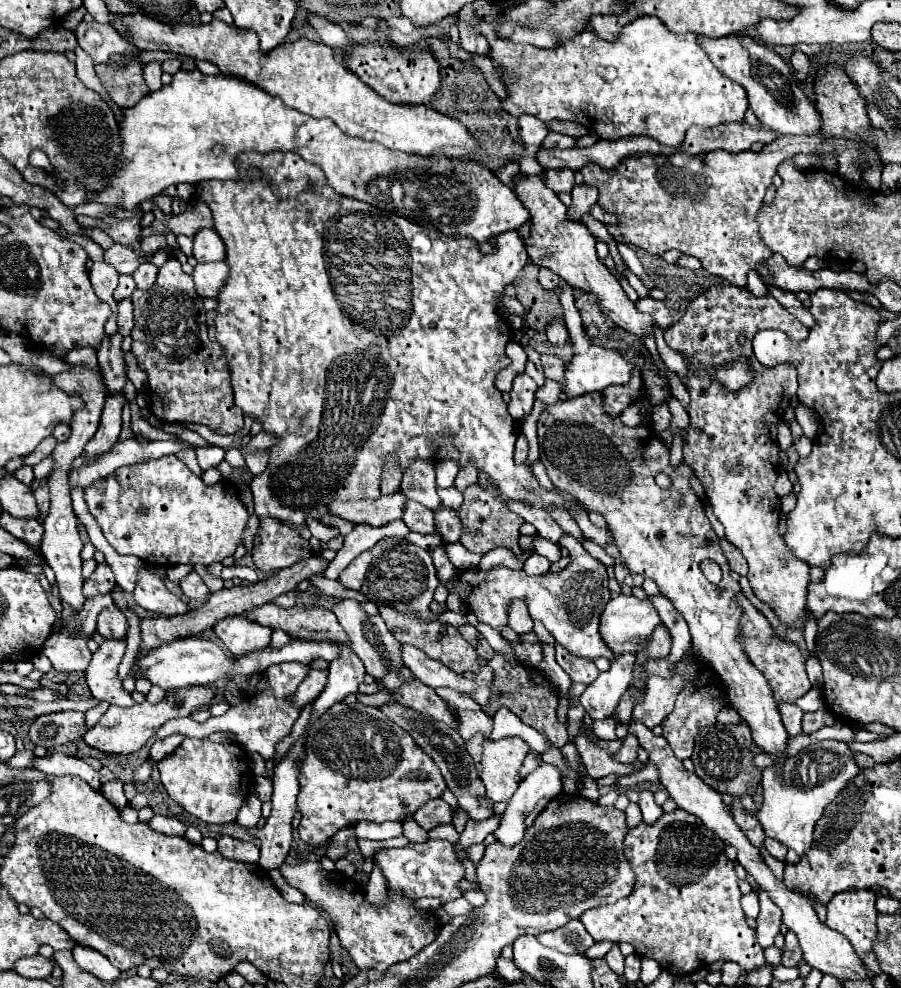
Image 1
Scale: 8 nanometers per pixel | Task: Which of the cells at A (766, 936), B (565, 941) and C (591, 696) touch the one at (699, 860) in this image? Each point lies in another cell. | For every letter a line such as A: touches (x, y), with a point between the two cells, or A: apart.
A: touches (756, 940)
B: touches (584, 926)
C: apart

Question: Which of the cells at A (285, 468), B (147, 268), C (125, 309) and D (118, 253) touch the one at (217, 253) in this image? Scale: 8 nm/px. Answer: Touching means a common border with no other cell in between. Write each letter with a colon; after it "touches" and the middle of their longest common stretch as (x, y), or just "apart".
A: touches (222, 241)
B: apart
C: apart
D: apart

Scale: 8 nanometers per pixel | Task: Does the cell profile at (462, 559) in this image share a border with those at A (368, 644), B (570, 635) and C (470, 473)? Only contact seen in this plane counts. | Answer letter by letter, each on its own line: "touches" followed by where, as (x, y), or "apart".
A: apart
B: touches (468, 568)
C: apart

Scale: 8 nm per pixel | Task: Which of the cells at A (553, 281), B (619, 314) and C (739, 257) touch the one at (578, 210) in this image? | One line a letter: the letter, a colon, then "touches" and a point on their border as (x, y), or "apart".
A: apart
B: touches (570, 219)
C: touches (595, 188)

